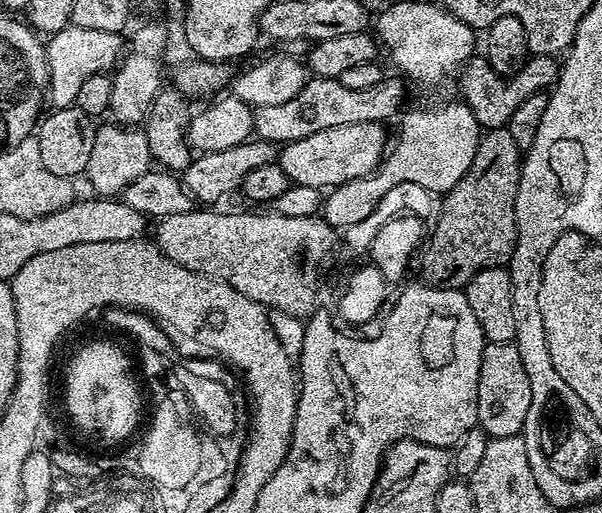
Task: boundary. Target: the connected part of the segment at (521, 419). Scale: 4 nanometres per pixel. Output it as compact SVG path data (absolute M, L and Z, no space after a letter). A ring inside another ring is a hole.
M484 343L481 374L477 382L478 427L484 428L488 437L520 435L525 426L525 414L529 414L530 401L529 374L525 374L525 366L521 363L521 354L515 343Z

